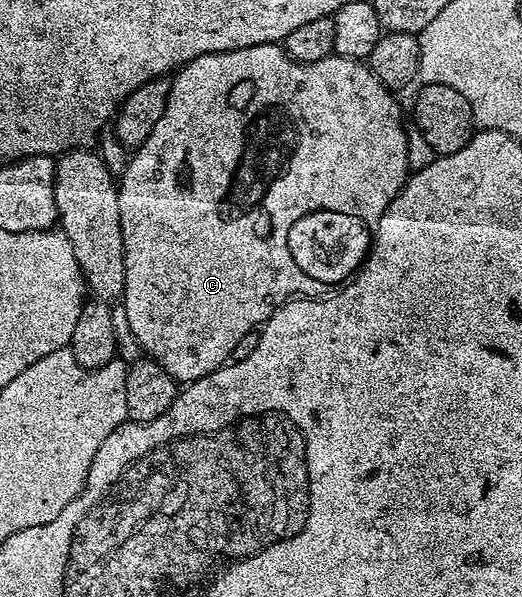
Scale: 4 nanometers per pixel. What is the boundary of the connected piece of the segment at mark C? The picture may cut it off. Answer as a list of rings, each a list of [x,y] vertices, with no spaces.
[[[271,42],[270,44],[254,44],[250,48],[238,48],[230,52],[218,52],[217,54],[207,54],[206,56],[198,56],[194,60],[184,63],[179,70],[171,75],[170,81],[172,87],[168,93],[166,100],[166,110],[162,112],[162,116],[158,119],[158,124],[154,124],[154,132],[150,132],[150,136],[146,136],[146,140],[136,150],[131,151],[130,157],[127,159],[124,173],[118,178],[118,220],[122,228],[122,248],[124,249],[124,259],[126,260],[126,284],[124,285],[124,297],[122,304],[126,308],[127,319],[130,322],[130,328],[137,338],[141,351],[152,361],[162,367],[171,378],[175,378],[177,383],[187,384],[189,382],[197,382],[199,378],[205,378],[208,374],[213,374],[215,370],[220,369],[231,359],[234,348],[238,348],[238,340],[242,340],[242,336],[253,333],[257,328],[264,325],[268,321],[270,315],[275,312],[279,306],[284,303],[282,296],[286,290],[282,290],[280,286],[280,266],[284,262],[284,254],[286,248],[290,250],[290,232],[292,232],[292,220],[298,218],[302,212],[310,210],[310,208],[336,208],[336,210],[344,210],[344,212],[352,212],[352,214],[362,214],[366,220],[374,223],[376,226],[378,220],[382,220],[382,216],[386,212],[386,208],[400,194],[400,189],[410,177],[408,169],[408,161],[406,160],[406,136],[408,130],[404,122],[400,119],[400,106],[396,103],[397,95],[388,87],[383,86],[378,80],[378,76],[374,76],[372,69],[367,66],[359,58],[344,58],[341,54],[332,53],[326,60],[314,60],[313,62],[299,62],[294,60],[285,52],[283,45]]]

